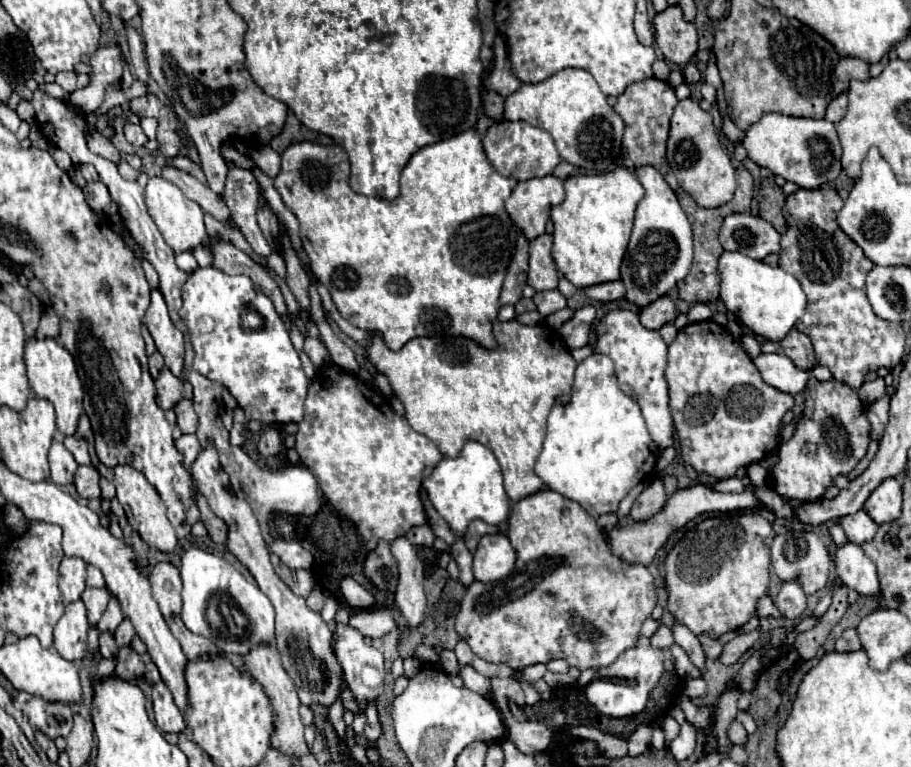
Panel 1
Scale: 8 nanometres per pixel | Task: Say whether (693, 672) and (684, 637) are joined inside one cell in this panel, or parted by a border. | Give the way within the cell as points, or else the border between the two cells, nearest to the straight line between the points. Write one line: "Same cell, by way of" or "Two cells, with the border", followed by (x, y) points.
Two cells, with the border (675, 642), (686, 652), (692, 663), (703, 672)

